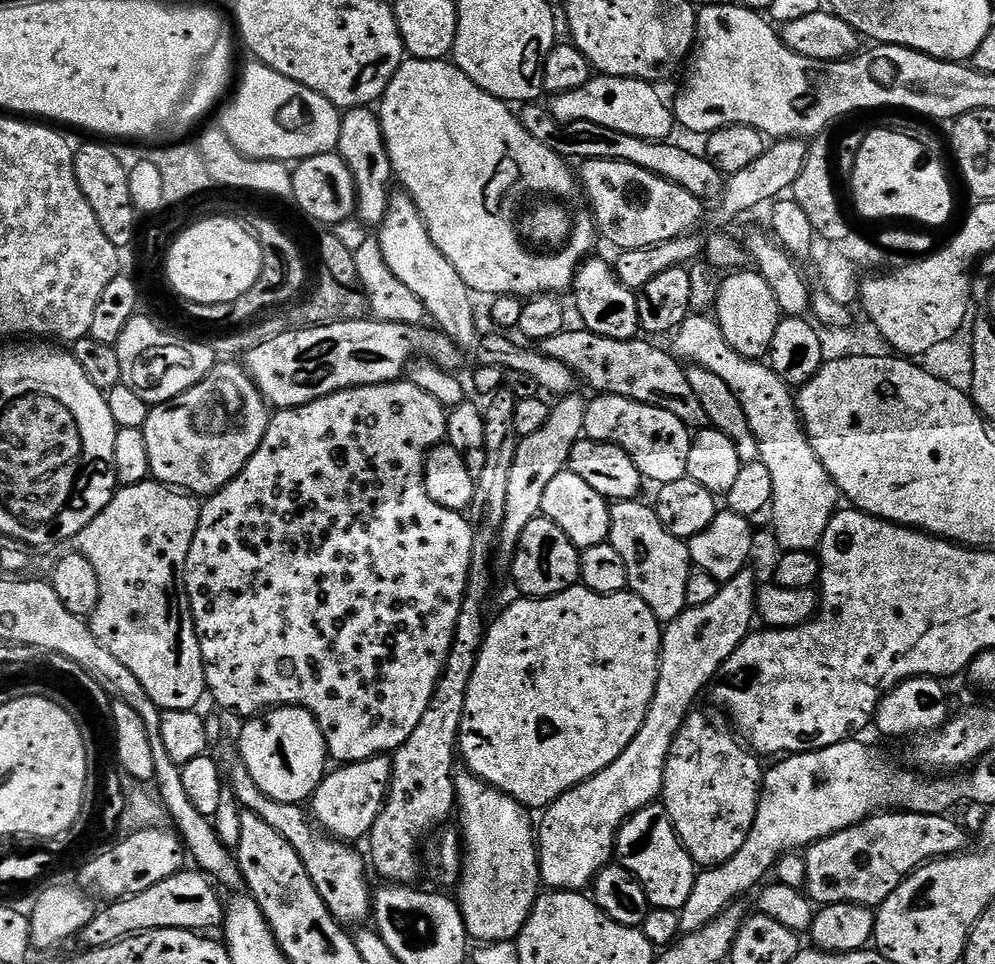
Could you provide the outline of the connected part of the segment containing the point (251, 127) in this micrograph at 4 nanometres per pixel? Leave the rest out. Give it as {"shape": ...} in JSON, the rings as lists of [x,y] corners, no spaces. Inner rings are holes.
{"shape":[[[260,61],[250,62],[240,82],[237,81],[238,88],[236,90],[235,87],[233,96],[229,99],[230,104],[220,112],[222,116],[218,124],[227,135],[228,141],[240,153],[252,160],[281,160],[287,164],[318,154],[336,152],[338,139],[341,137],[341,111],[317,91],[310,90],[309,87],[270,70]]]}

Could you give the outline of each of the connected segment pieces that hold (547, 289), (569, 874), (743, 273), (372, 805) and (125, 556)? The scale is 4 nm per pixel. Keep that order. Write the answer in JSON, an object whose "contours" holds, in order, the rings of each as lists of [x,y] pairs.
{"contours":[[[[405,59],[400,69],[394,74],[390,86],[384,91],[383,98],[378,101],[378,115],[382,122],[382,134],[386,142],[386,150],[390,154],[390,162],[392,163],[395,179],[398,181],[399,187],[407,192],[408,196],[418,206],[418,210],[426,222],[426,230],[430,230],[430,238],[434,242],[434,246],[438,246],[438,250],[442,250],[442,254],[446,254],[450,266],[454,266],[454,270],[458,270],[458,274],[462,274],[466,286],[472,289],[473,293],[480,295],[481,292],[482,295],[488,296],[487,298],[495,298],[497,296],[531,298],[541,294],[564,294],[564,291],[567,293],[571,289],[573,282],[576,281],[577,269],[579,269],[580,265],[584,263],[586,257],[591,253],[588,251],[595,246],[596,240],[598,241],[596,221],[592,219],[590,208],[584,211],[579,222],[579,227],[576,227],[576,236],[572,240],[572,247],[568,248],[563,256],[551,257],[549,260],[531,254],[520,256],[522,237],[513,235],[513,209],[516,209],[517,201],[526,199],[532,192],[549,190],[554,191],[554,193],[575,196],[581,185],[578,183],[577,173],[573,169],[572,172],[568,169],[569,161],[563,156],[554,154],[554,150],[550,150],[550,146],[542,146],[542,142],[535,140],[521,126],[519,115],[515,111],[511,112],[508,108],[511,107],[505,101],[499,100],[497,96],[491,96],[486,90],[479,88],[461,68],[457,68],[455,63],[449,62],[447,59]]],[[[751,570],[740,572],[732,580],[721,583],[718,595],[706,602],[706,606],[697,608],[687,607],[684,612],[671,621],[663,629],[660,641],[660,669],[658,670],[658,682],[654,690],[654,698],[650,702],[650,710],[646,714],[646,722],[642,730],[614,758],[606,770],[591,776],[586,782],[574,786],[566,794],[562,794],[553,804],[543,809],[544,821],[538,824],[538,851],[540,853],[540,879],[543,887],[548,890],[562,892],[579,892],[587,889],[596,879],[596,875],[603,868],[613,863],[616,850],[616,834],[620,831],[620,825],[628,820],[636,812],[641,812],[648,804],[657,803],[664,794],[664,771],[670,754],[670,746],[682,730],[684,720],[697,707],[696,699],[700,691],[707,689],[719,677],[720,667],[738,650],[738,646],[748,633],[753,631],[752,619],[757,619],[756,593],[758,583]]],[[[736,270],[725,276],[719,281],[717,290],[714,307],[716,325],[722,330],[722,338],[726,338],[726,342],[730,342],[730,346],[738,350],[738,354],[742,354],[747,360],[763,361],[770,350],[770,342],[774,342],[774,330],[778,330],[782,319],[778,298],[774,298],[774,290],[770,290],[766,278],[762,278],[755,270]]],[[[387,755],[375,756],[337,769],[337,772],[329,771],[324,781],[316,787],[310,801],[311,815],[328,835],[345,842],[363,841],[371,833],[378,814],[384,809],[388,784],[392,780],[391,759]]],[[[149,478],[129,488],[121,487],[102,514],[82,529],[74,541],[75,551],[84,555],[86,562],[94,566],[94,574],[98,574],[99,600],[89,617],[89,628],[98,642],[134,673],[146,694],[166,712],[199,709],[200,699],[206,696],[204,659],[188,601],[188,588],[184,585],[186,558],[198,530],[201,507],[197,497]]]]}

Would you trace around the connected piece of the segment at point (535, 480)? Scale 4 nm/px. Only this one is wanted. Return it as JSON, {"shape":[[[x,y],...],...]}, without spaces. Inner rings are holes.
{"shape":[[[572,392],[557,399],[549,411],[546,425],[535,434],[521,439],[515,452],[513,469],[510,470],[509,489],[506,492],[506,518],[500,535],[495,565],[507,569],[520,544],[522,531],[541,513],[542,497],[550,486],[550,481],[565,471],[568,465],[570,450],[583,437],[587,399]]]}

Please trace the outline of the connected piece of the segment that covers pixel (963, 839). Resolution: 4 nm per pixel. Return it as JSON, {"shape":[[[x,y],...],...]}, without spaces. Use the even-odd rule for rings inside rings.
{"shape":[[[884,810],[838,834],[818,840],[807,849],[806,892],[817,905],[863,904],[879,906],[921,864],[967,849],[968,836],[948,814]]]}

